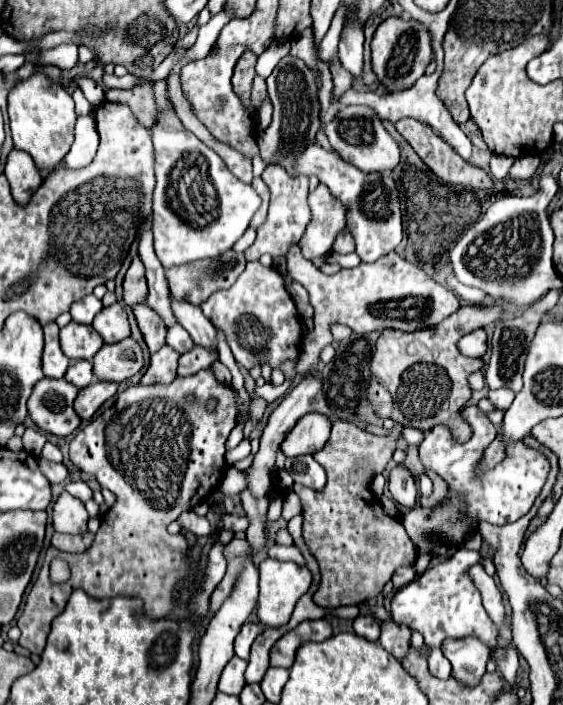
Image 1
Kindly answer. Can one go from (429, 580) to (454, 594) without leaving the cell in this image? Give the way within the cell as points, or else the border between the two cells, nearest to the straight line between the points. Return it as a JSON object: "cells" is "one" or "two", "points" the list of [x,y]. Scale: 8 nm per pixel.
{"cells":"one","points":[[442,591]]}

